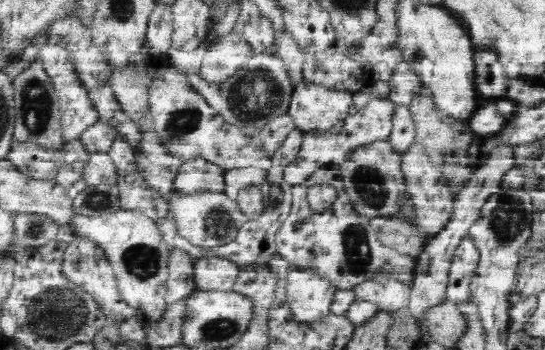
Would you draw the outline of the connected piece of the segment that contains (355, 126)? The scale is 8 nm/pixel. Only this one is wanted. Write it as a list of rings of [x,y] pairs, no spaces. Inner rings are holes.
[[[389,98],[374,99],[353,116],[350,115],[349,118],[345,118],[345,121],[336,130],[326,131],[321,130],[321,128],[312,128],[308,131],[301,130],[303,146],[301,146],[295,162],[285,168],[285,180],[291,186],[303,184],[313,172],[317,172],[319,168],[325,168],[325,164],[337,166],[339,163],[349,160],[352,151],[363,146],[363,144],[368,145],[371,142],[388,140],[392,127],[390,121],[392,108],[393,101]],[[331,134],[335,134],[335,136],[331,136]]]

